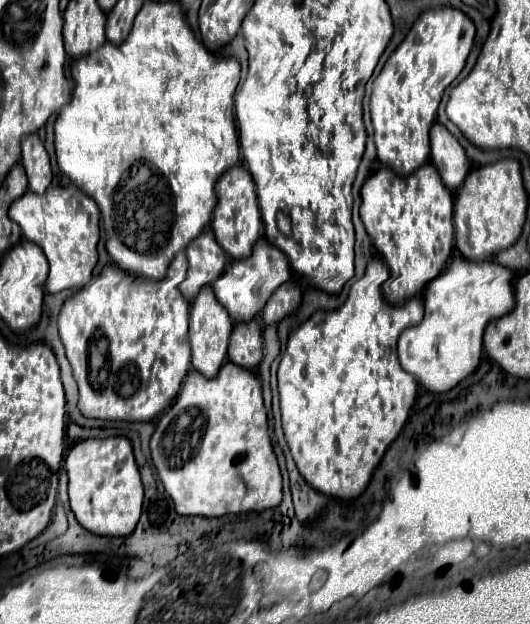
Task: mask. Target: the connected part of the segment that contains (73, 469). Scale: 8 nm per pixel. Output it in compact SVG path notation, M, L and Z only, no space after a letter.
M127 437L77 441L67 453L65 471L69 477L71 511L81 527L109 537L125 537L135 529L143 507L143 485L133 445Z

